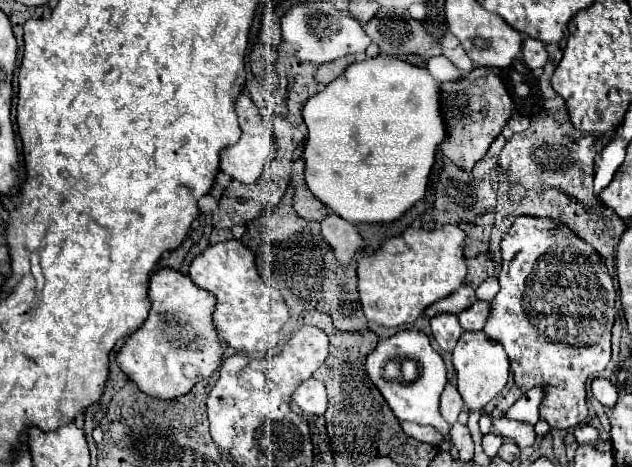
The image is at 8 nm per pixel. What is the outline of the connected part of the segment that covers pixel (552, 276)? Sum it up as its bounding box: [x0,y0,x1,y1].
[484,216,616,430]

